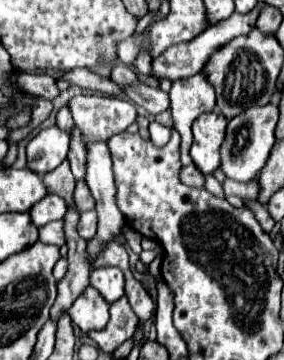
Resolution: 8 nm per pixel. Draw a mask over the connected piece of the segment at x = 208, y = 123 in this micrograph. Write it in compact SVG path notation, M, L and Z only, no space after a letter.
M207 112L201 114L193 122L193 146L191 146L191 158L195 166L203 174L211 174L219 168L219 148L225 138L227 118L219 112Z

